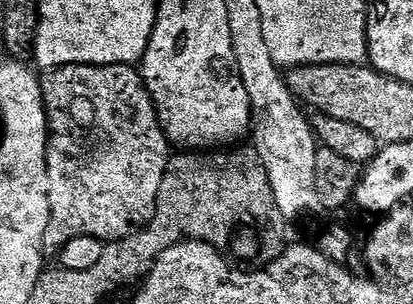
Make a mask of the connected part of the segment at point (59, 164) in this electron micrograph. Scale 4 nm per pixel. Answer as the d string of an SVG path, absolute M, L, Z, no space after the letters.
M68 65L47 70L41 76L42 100L46 106L48 138L46 140L46 164L50 178L50 224L44 233L44 248L47 252L61 252L62 246L81 235L96 237L103 241L123 239L142 230L154 215L156 197L160 191L160 181L166 173L166 166L172 158L172 144L162 131L162 122L158 120L158 109L150 100L150 91L142 79L142 72L134 65Z

